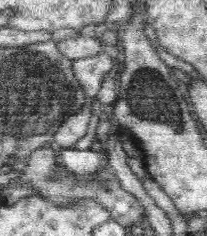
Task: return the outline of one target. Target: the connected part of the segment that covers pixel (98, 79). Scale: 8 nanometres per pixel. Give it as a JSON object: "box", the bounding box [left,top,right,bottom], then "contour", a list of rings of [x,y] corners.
{"box":[71,52,121,98],"contour":[[[103,52],[71,62],[71,68],[74,68],[74,76],[78,84],[84,88],[86,95],[93,98],[100,91],[106,73],[112,69],[119,69],[121,66],[121,59],[116,61]]]}

